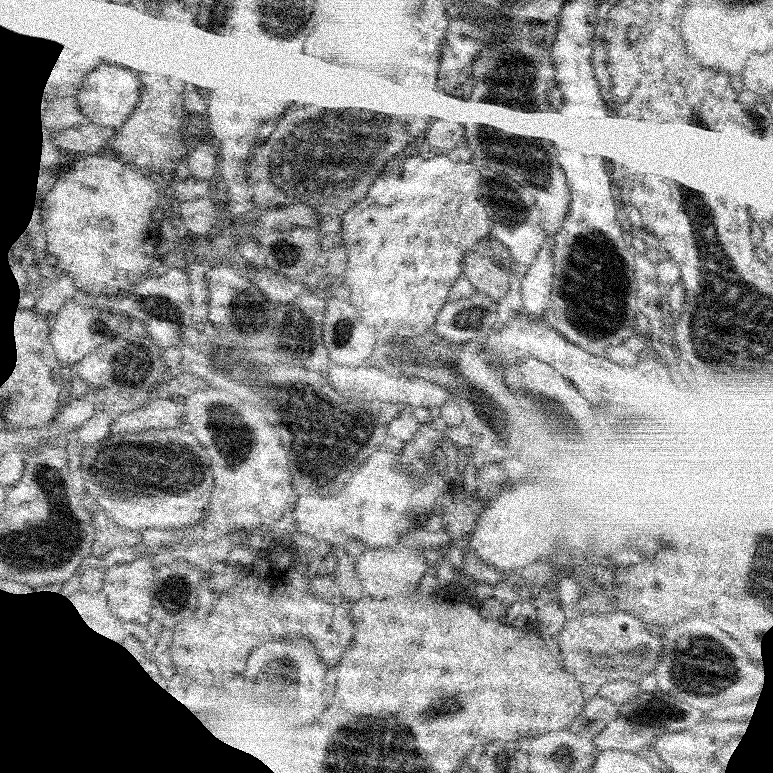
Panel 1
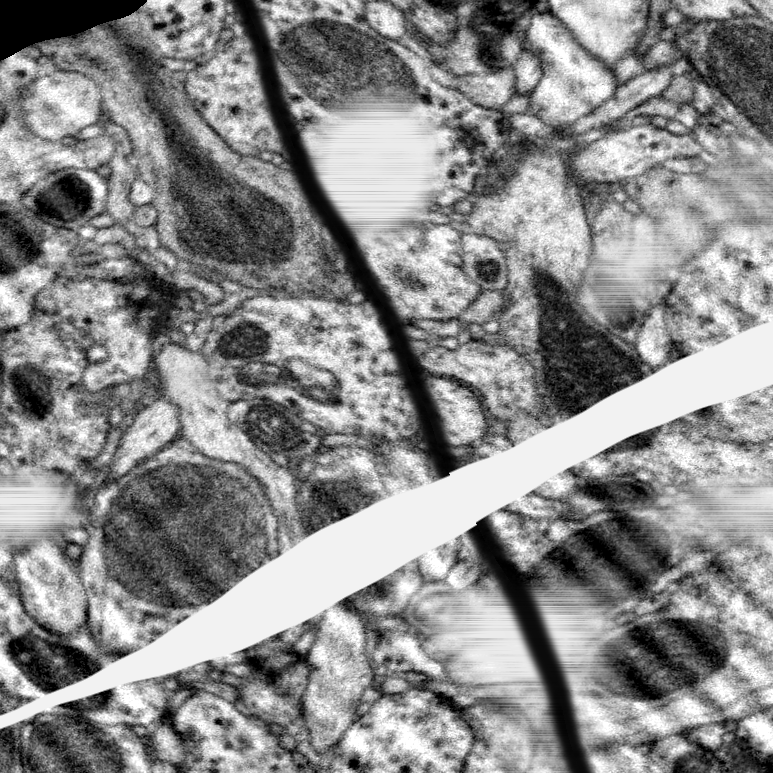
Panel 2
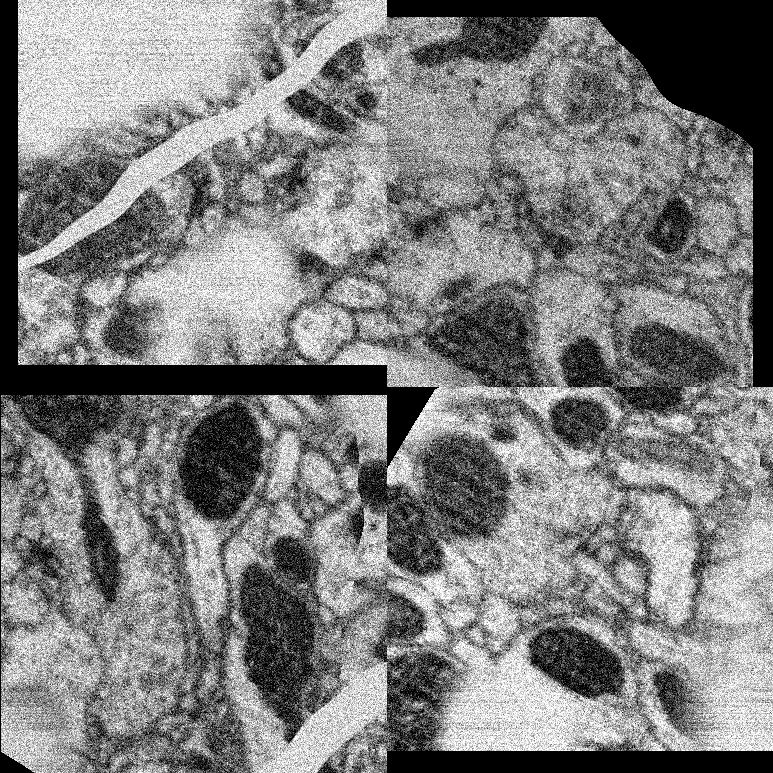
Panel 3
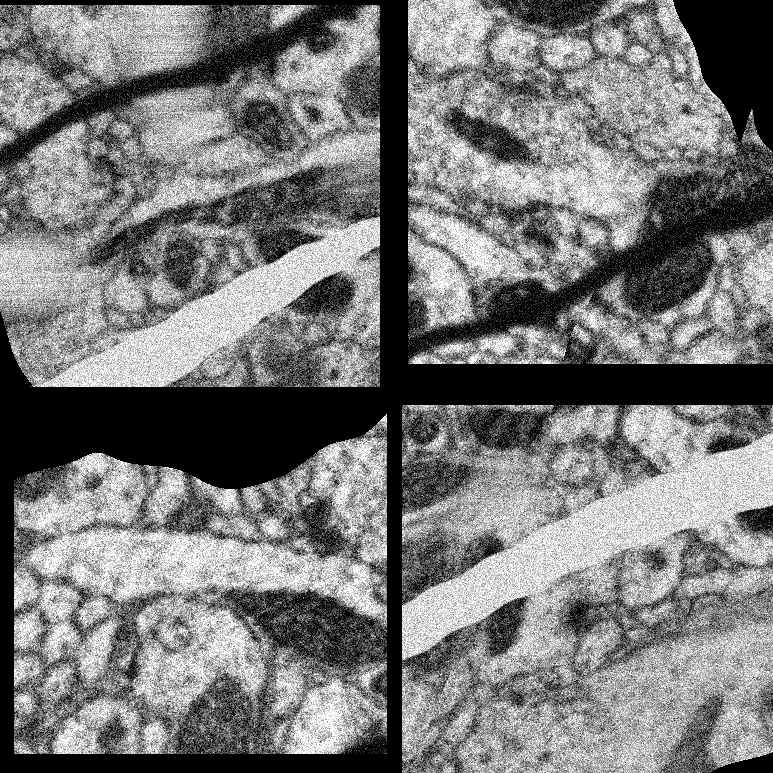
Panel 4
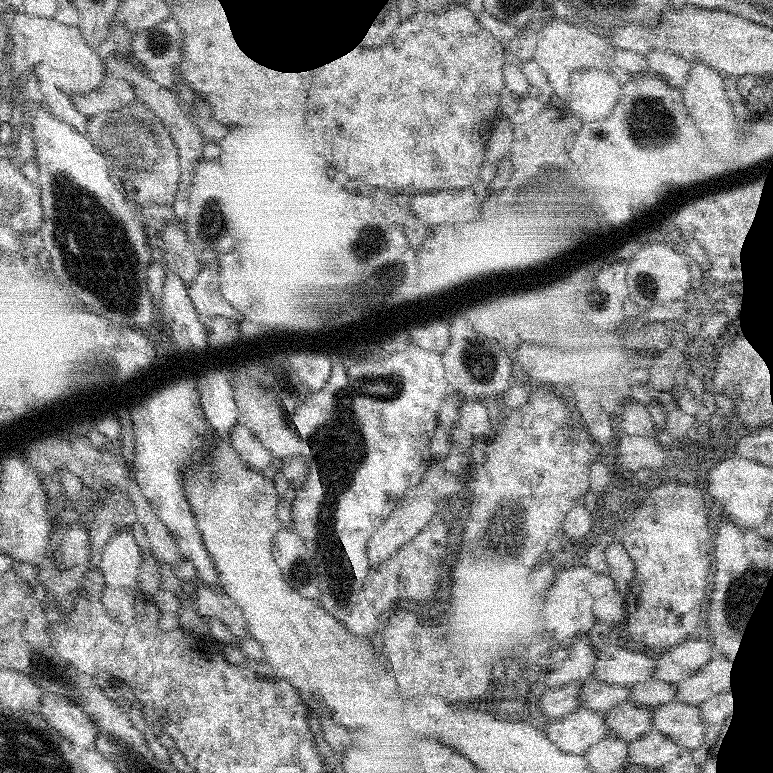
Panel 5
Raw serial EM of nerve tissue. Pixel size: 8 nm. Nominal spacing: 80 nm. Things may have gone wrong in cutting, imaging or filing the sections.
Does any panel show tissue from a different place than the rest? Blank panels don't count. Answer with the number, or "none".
2

